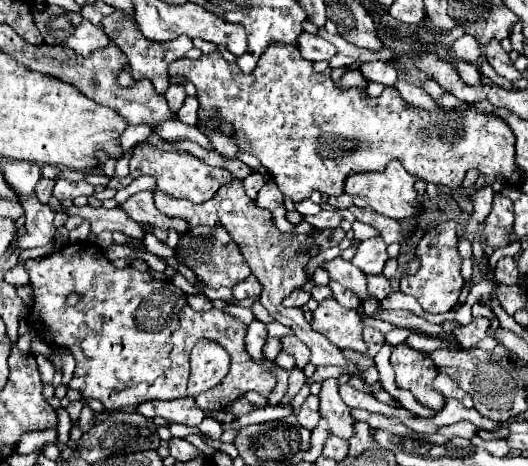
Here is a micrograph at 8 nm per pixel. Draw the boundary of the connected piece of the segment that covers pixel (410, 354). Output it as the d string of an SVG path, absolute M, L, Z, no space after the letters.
M400 344L392 348L390 362L396 372L398 388L410 390L420 404L434 408L436 412L442 410L444 396L436 392L432 386L432 380L436 378L438 370L436 370L436 364L424 352L418 352L406 344Z

